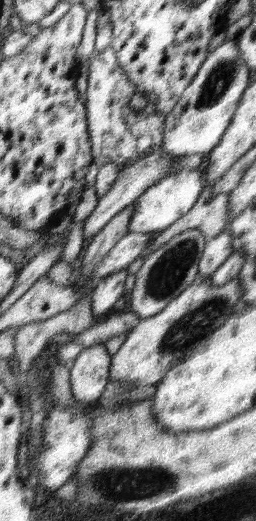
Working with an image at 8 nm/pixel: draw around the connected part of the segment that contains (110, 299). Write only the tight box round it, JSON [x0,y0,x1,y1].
[91,270,127,317]

